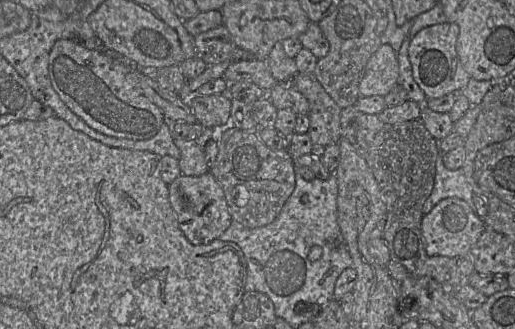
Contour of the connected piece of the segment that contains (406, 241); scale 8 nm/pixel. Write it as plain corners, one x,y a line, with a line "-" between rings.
353,106
341,109
340,132
341,137
347,139
365,159
378,183
386,205
382,238
391,259
403,265
411,275
432,278
455,295
460,287
466,285
467,276
462,275
454,258
429,256
421,232
422,208
434,187
439,141
419,119
387,124
377,115
357,111

